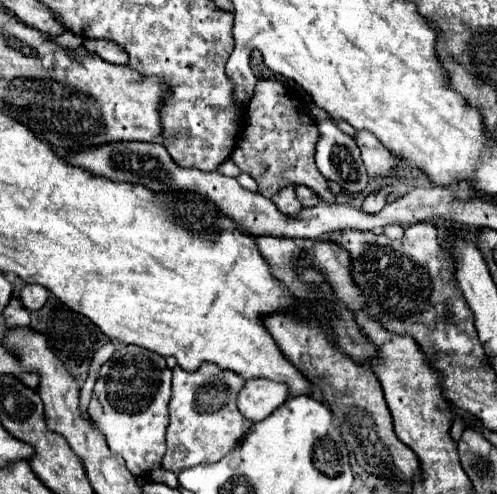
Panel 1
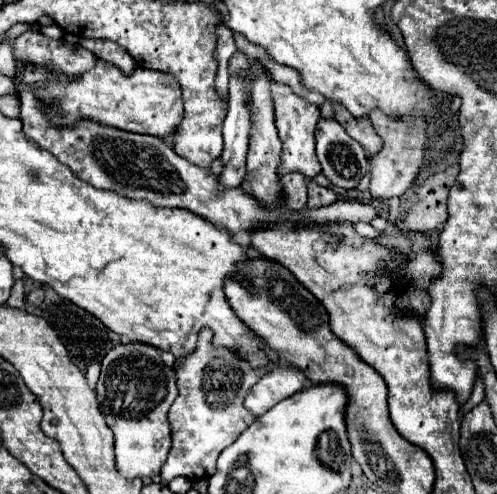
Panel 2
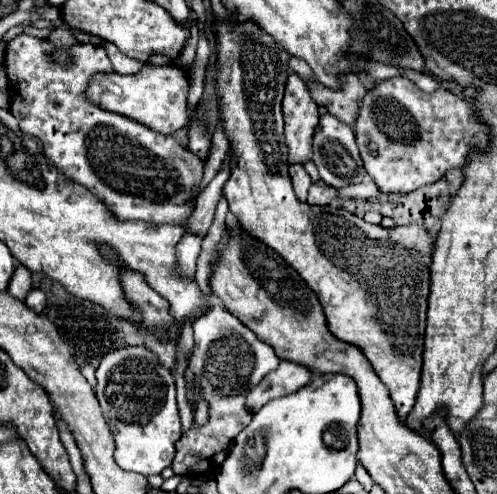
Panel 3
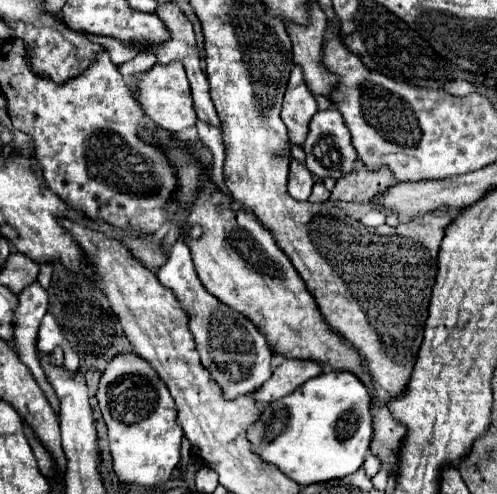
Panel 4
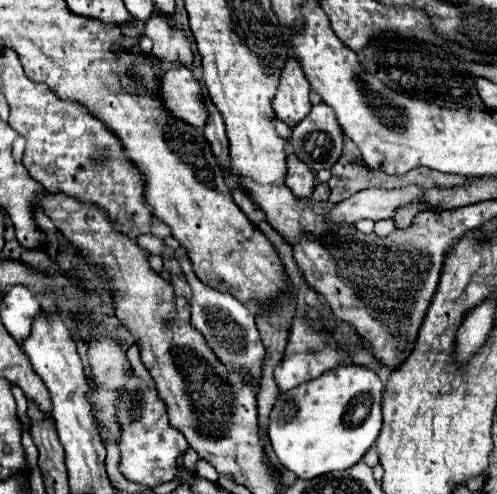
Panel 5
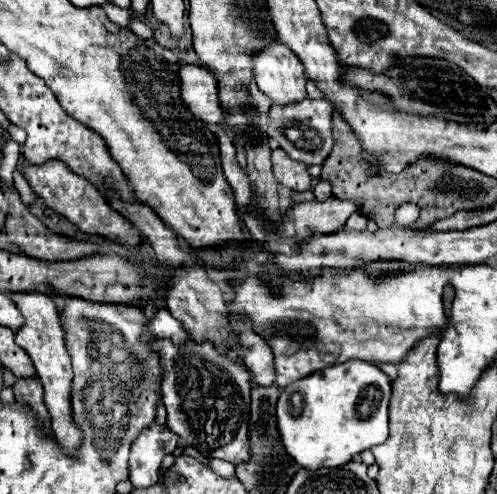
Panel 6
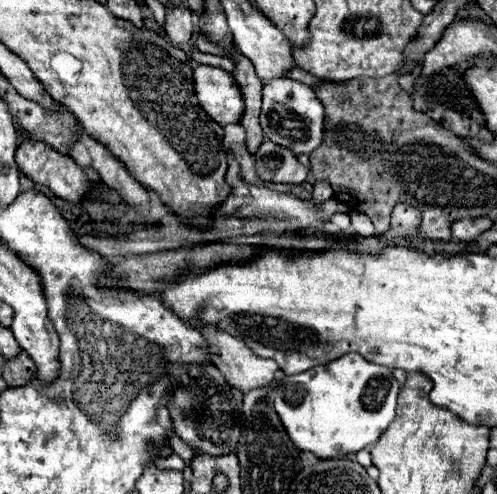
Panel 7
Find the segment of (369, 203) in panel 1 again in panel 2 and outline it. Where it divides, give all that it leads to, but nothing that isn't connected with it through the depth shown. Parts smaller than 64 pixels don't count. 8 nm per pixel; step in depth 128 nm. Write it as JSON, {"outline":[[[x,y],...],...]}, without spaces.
{"outline":[[[372,112],[372,124],[380,138],[384,140],[384,148],[370,160],[372,164],[372,178],[370,178],[370,196],[374,200],[386,200],[394,196],[402,196],[412,182],[416,180],[418,172],[424,168],[424,154],[428,144],[428,130],[424,120],[390,120],[382,112]]]}

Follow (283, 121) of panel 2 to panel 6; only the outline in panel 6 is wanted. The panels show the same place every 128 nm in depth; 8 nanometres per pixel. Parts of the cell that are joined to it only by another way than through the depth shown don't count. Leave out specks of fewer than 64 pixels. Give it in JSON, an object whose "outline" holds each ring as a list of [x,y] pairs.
{"outline":[[[276,40],[252,60],[258,90],[264,92],[272,104],[288,106],[306,98],[304,68],[288,46]]]}

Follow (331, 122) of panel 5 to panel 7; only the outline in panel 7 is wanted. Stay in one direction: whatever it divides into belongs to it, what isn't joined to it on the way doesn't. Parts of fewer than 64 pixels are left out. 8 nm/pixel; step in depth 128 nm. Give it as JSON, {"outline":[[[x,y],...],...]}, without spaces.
{"outline":[[[278,78],[262,88],[262,100],[264,104],[260,114],[260,124],[264,136],[270,138],[274,144],[288,148],[294,156],[312,154],[322,144],[326,112],[312,88],[290,78]]]}

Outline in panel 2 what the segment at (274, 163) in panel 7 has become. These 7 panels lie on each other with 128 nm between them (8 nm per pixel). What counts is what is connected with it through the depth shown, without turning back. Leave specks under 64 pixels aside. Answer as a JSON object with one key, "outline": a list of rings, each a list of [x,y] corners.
{"outline":[[[298,172],[282,176],[280,186],[282,186],[288,210],[306,208],[306,180],[304,180],[304,176],[300,176]]]}

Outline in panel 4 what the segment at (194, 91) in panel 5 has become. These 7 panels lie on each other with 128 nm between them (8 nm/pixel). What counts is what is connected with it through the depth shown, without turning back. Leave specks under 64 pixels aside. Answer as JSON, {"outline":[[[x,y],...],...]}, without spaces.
{"outline":[[[156,62],[148,72],[144,72],[136,80],[136,102],[144,110],[144,114],[158,126],[164,128],[166,132],[180,132],[184,128],[190,128],[196,124],[196,112],[192,104],[192,94],[190,94],[190,84],[186,80],[184,66],[180,62],[170,62],[170,64],[160,64]]]}

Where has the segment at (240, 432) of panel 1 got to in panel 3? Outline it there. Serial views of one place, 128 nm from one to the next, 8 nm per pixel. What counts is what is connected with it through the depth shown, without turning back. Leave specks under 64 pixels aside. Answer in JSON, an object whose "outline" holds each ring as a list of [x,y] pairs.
{"outline":[[[214,306],[210,312],[200,316],[194,324],[194,350],[190,356],[190,364],[186,370],[186,390],[188,404],[194,408],[196,396],[192,388],[198,388],[208,404],[208,422],[198,426],[192,422],[190,430],[182,434],[176,442],[176,456],[172,462],[172,470],[178,476],[196,474],[198,460],[213,460],[216,454],[226,454],[230,450],[232,440],[240,430],[248,426],[252,420],[252,412],[246,410],[246,394],[276,366],[280,364],[274,350],[260,342],[250,328],[246,328],[238,318],[234,318],[226,308]]]}

